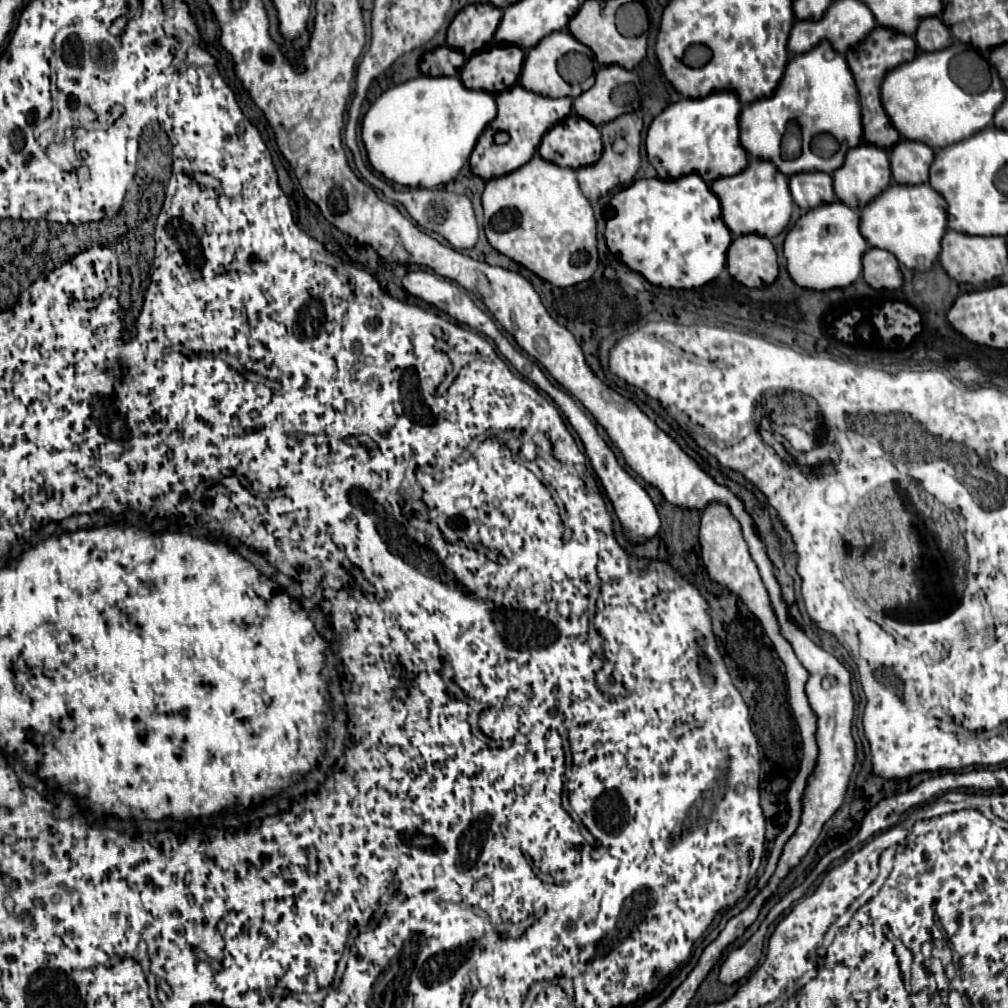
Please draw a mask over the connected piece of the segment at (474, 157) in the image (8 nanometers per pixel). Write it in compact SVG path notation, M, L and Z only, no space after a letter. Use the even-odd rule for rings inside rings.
M519 83L511 87L511 91L503 91L503 95L497 95L497 117L487 125L469 159L473 173L483 179L493 179L519 169L537 153L543 135L555 123L563 121L571 113L571 105L573 105L571 99L551 99L551 97L535 95L533 91L521 87ZM499 131L509 133L509 141L503 145L497 145L493 139L495 133Z

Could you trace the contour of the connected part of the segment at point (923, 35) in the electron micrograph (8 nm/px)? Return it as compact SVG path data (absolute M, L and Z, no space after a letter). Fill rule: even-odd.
M927 17L919 23L915 41L921 51L937 51L951 45L951 31L939 17Z

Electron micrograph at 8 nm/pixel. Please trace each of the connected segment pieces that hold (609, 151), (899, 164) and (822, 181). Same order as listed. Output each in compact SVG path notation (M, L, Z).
M639 113L621 115L619 119L613 119L611 123L603 125L599 129L601 131L601 139L603 139L603 155L601 155L601 159L597 163L593 163L593 165L577 169L577 179L579 179L581 191L583 191L583 195L589 201L597 203L601 197L611 193L613 189L627 187L627 185L633 183L635 173L641 167L641 155L639 155L641 129L643 129L643 119L641 119Z
M901 139L891 151L891 173L901 185L919 185L929 179L933 149L919 141Z
M823 173L791 175L789 177L789 189L791 189L795 203L801 209L813 209L821 203L835 201L831 175L823 175Z

